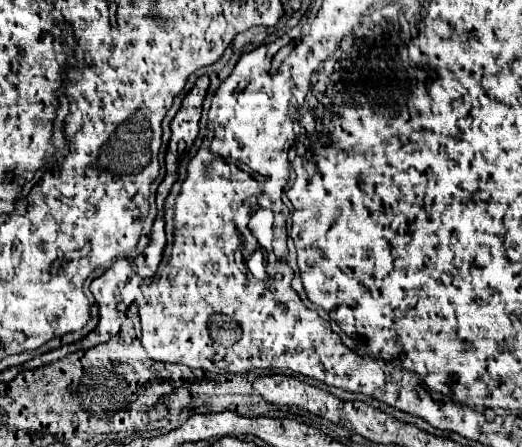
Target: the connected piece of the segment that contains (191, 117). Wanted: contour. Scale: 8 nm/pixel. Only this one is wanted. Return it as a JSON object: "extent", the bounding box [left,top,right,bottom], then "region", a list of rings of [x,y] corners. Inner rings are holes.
{"extent":[167,75,209,151],"region":[[[203,75],[197,79],[195,87],[185,95],[179,113],[175,115],[171,123],[173,135],[171,135],[167,151],[187,151],[195,143],[197,133],[199,133],[201,105],[203,105],[207,89],[209,89],[209,77]]]}

